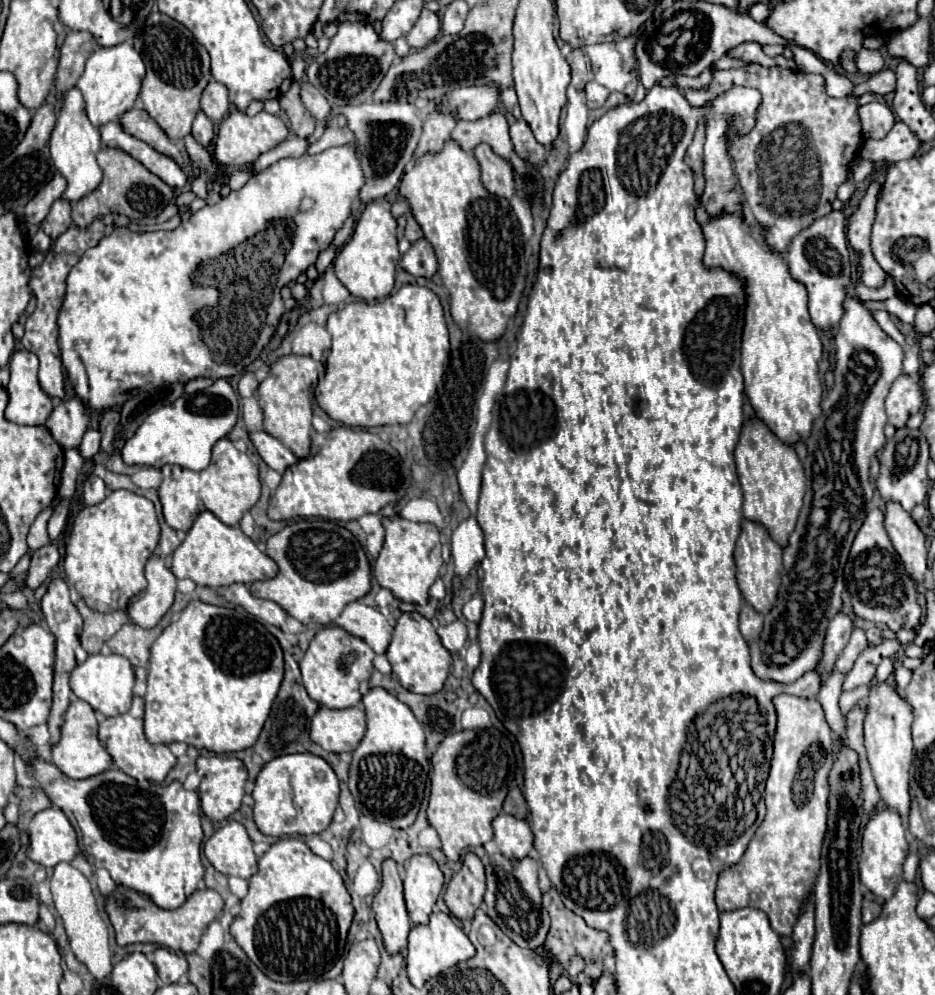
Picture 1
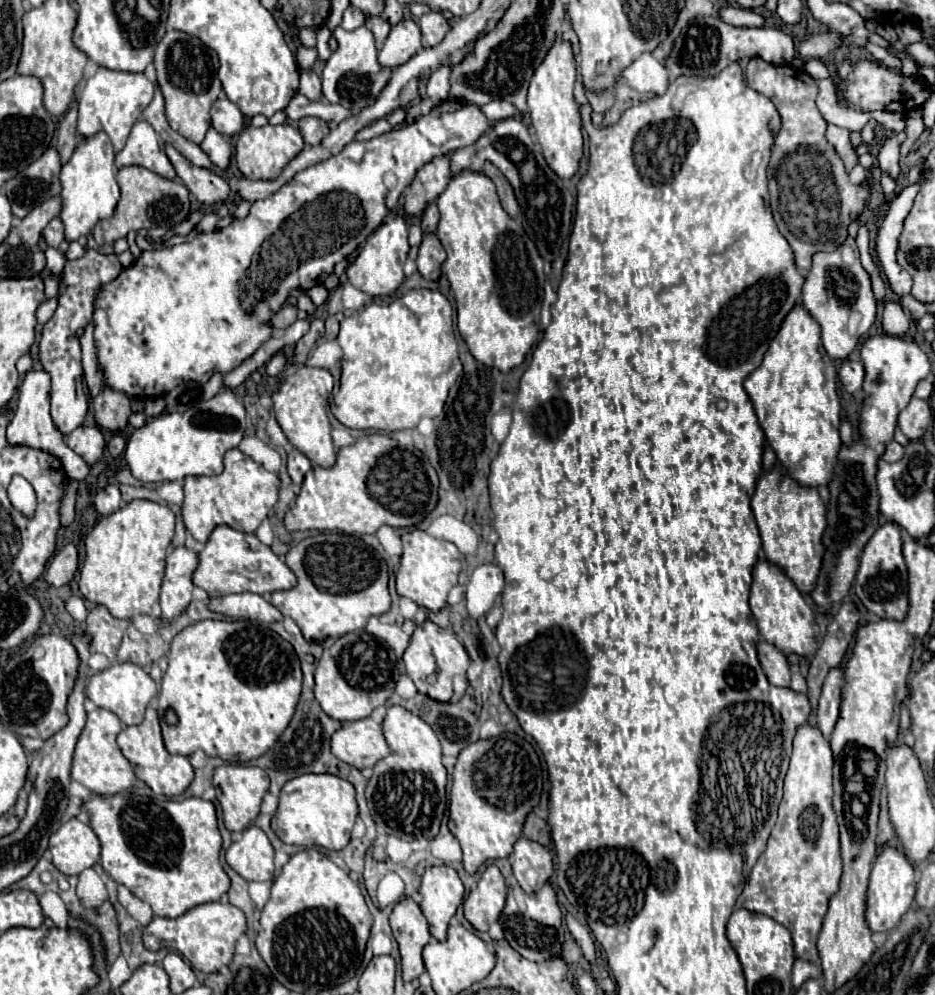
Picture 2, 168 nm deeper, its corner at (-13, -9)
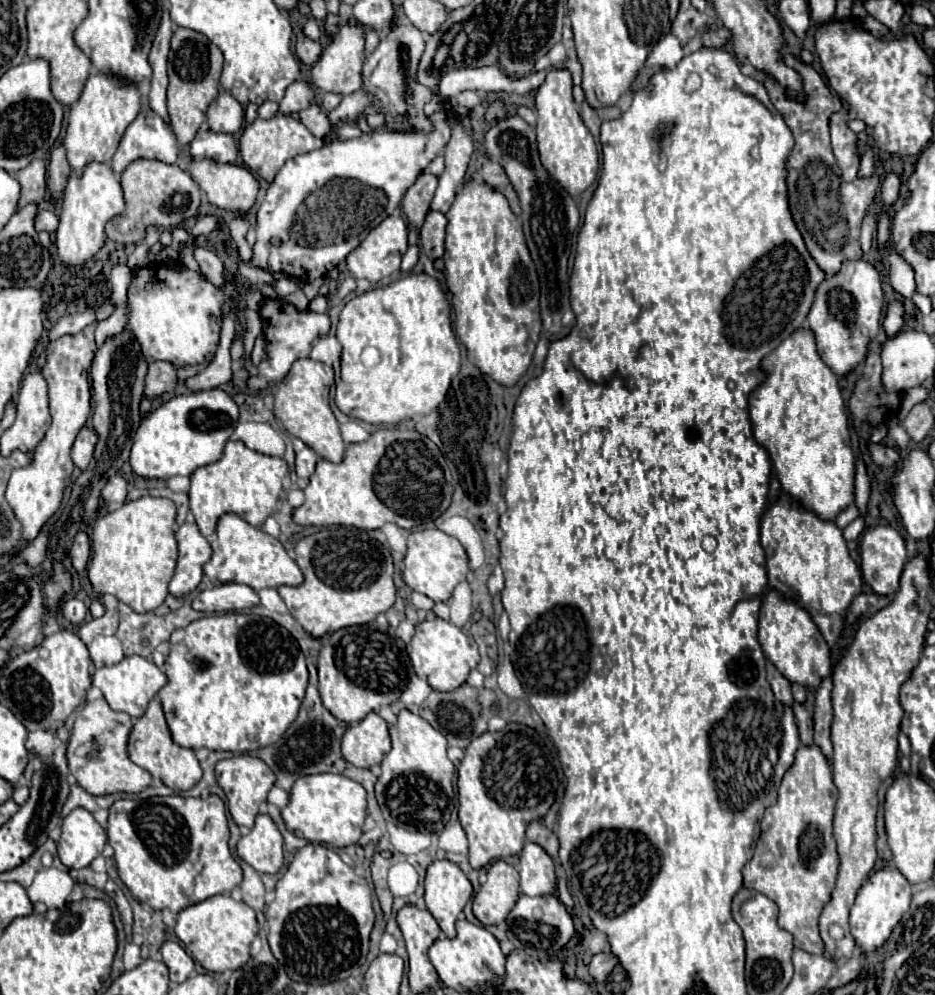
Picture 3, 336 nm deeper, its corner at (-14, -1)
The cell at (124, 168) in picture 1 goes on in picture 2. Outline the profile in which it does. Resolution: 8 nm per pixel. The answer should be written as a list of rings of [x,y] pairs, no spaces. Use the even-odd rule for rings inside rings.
[[[123,167],[115,175],[121,187],[121,199],[115,207],[115,213],[109,219],[101,219],[93,227],[93,237],[99,247],[113,245],[115,239],[125,237],[131,229],[151,229],[151,227],[175,227],[185,221],[191,211],[189,189],[181,181],[165,179],[145,167]]]

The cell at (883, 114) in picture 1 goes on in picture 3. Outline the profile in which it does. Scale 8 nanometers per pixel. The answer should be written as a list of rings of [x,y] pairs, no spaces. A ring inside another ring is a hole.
[[[888,175],[886,181],[882,183],[882,189],[880,189],[880,201],[884,203],[886,209],[890,209],[896,201],[898,201],[898,191],[900,191],[900,179],[898,175]]]

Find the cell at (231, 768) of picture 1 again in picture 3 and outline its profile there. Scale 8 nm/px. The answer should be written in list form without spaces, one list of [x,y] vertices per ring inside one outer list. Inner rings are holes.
[[[236,755],[236,757],[222,759],[222,761],[216,763],[216,779],[218,779],[218,785],[224,789],[224,793],[228,797],[228,809],[230,809],[232,819],[238,825],[244,825],[244,827],[252,829],[254,827],[254,817],[258,815],[260,805],[266,801],[266,795],[276,781],[274,771],[270,775],[270,767],[258,757]]]

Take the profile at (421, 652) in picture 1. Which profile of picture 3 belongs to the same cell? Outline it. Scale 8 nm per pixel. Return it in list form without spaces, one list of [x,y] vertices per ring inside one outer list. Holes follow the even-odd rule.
[[[428,617],[416,625],[416,633],[408,643],[408,655],[412,659],[414,671],[420,679],[428,681],[436,691],[454,691],[466,683],[470,669],[480,663],[480,653],[476,641],[464,633],[460,627],[444,621],[440,617]]]

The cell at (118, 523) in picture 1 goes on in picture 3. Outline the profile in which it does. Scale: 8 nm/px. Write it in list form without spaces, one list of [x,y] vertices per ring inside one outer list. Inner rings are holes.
[[[142,497],[130,503],[124,503],[120,509],[106,513],[100,517],[92,531],[92,559],[88,565],[88,577],[98,593],[110,593],[126,603],[136,613],[154,611],[162,605],[168,595],[168,583],[176,569],[178,559],[178,543],[174,537],[174,519],[176,519],[176,505],[170,499],[160,497]]]

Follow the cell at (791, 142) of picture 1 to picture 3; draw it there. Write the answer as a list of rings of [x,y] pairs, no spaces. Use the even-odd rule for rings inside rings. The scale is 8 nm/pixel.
[[[786,55],[786,63],[802,75],[804,91],[808,95],[806,103],[790,101],[784,93],[784,89],[764,73],[756,71],[756,79],[764,83],[772,105],[782,113],[786,125],[790,127],[794,139],[796,139],[796,153],[792,149],[788,157],[788,201],[792,217],[804,235],[804,241],[826,275],[836,275],[840,271],[840,265],[850,259],[862,259],[862,249],[858,243],[860,235],[860,223],[866,215],[872,199],[876,197],[876,191],[880,183],[844,183],[840,173],[832,173],[836,169],[836,159],[832,155],[830,139],[828,139],[829,118],[842,109],[840,98],[824,83],[824,79],[808,65],[798,61],[794,55]]]

